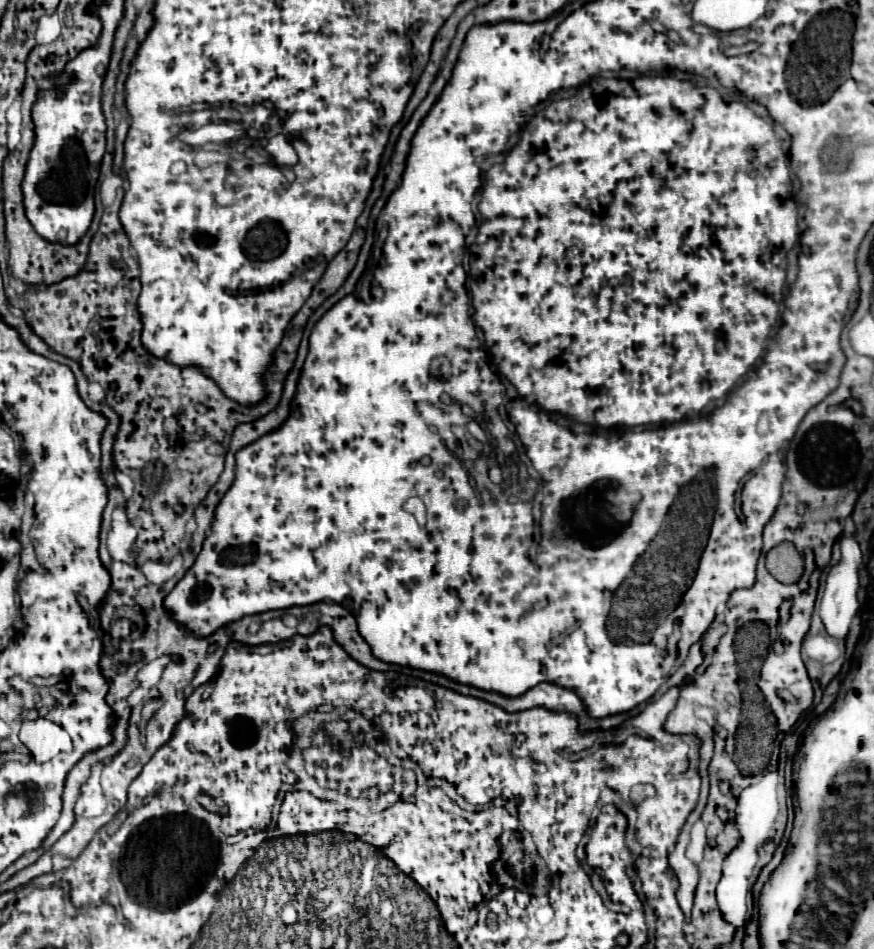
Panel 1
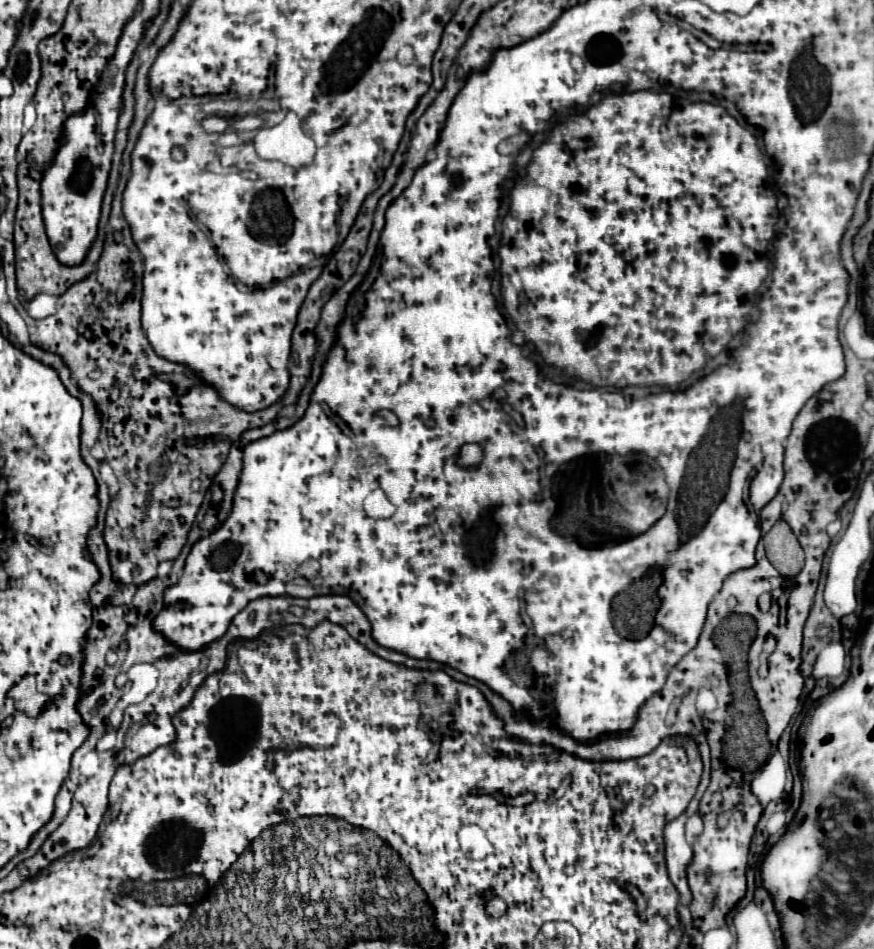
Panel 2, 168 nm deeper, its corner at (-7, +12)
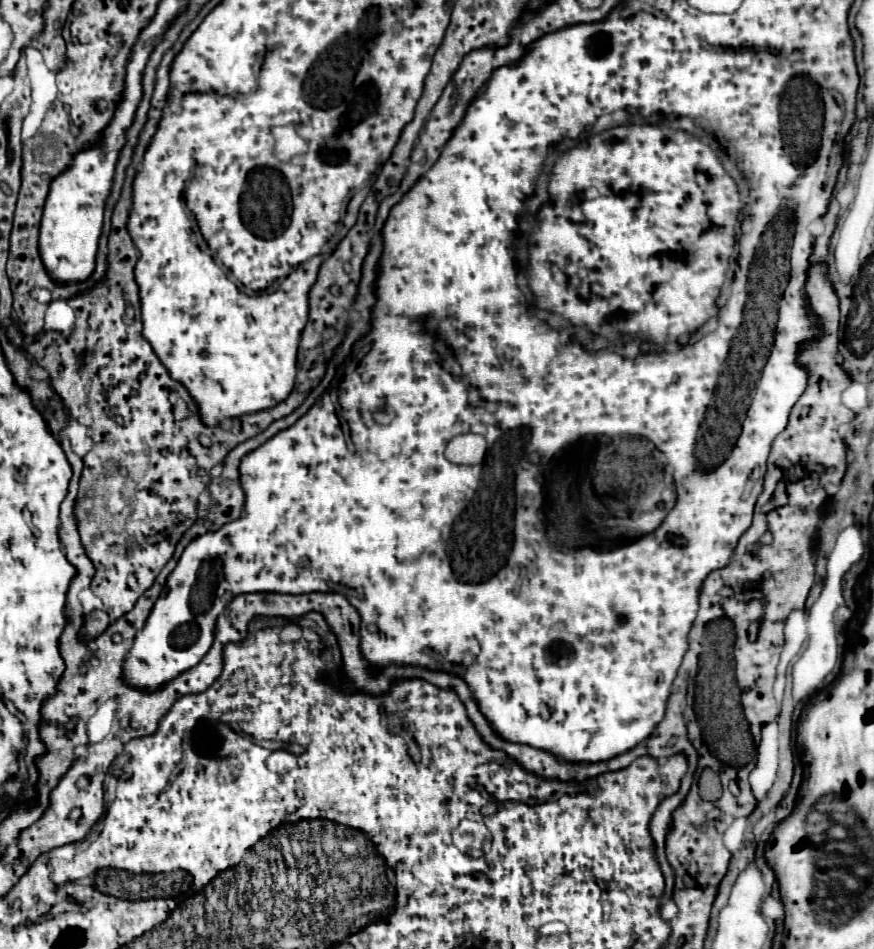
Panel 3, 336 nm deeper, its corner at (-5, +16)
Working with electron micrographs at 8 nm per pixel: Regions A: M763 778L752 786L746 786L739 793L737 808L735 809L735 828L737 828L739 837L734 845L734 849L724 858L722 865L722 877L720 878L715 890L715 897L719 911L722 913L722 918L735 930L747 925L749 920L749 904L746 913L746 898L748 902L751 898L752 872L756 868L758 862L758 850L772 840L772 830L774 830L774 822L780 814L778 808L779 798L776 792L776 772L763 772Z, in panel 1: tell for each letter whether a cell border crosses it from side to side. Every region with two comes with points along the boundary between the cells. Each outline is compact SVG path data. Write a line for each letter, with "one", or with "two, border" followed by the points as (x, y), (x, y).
A: one

